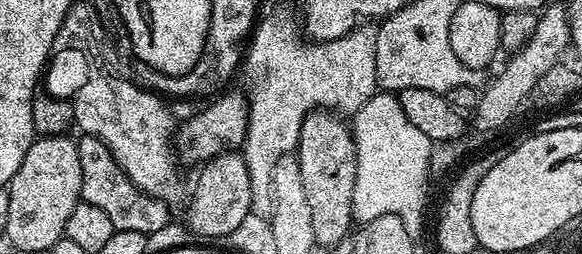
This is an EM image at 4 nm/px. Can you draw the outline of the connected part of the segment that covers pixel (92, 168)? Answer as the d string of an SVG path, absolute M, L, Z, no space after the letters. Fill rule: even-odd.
M83 135L78 140L81 157L81 199L89 205L97 205L103 210L109 221L113 221L116 231L136 231L147 236L161 229L169 222L167 203L138 191L133 181L119 167L113 153L93 135Z

